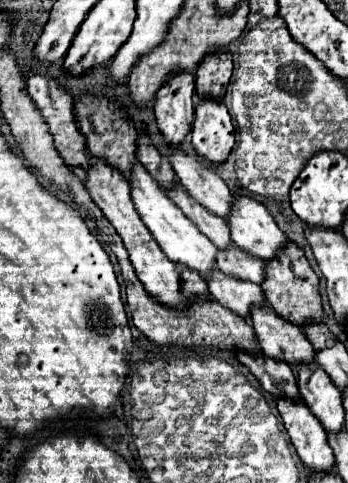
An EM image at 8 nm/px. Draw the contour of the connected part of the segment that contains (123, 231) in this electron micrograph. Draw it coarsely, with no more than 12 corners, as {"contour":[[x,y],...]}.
{"contour":[[90,156],[84,184],[120,234],[146,292],[172,308],[208,298],[168,260],[130,200],[130,182]]}

